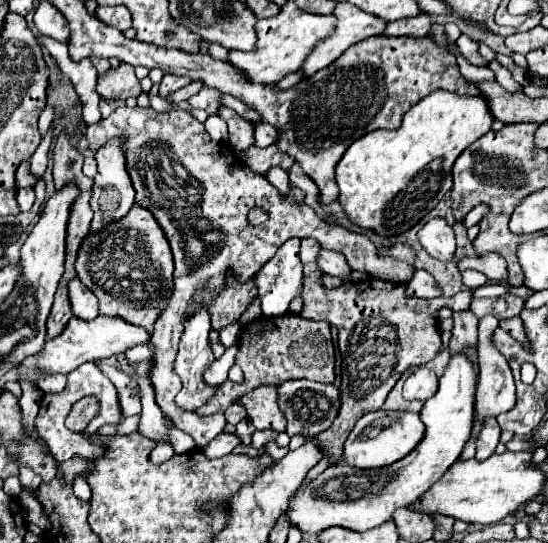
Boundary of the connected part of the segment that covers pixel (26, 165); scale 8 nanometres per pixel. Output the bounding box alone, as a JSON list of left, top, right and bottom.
[16,162,38,188]

